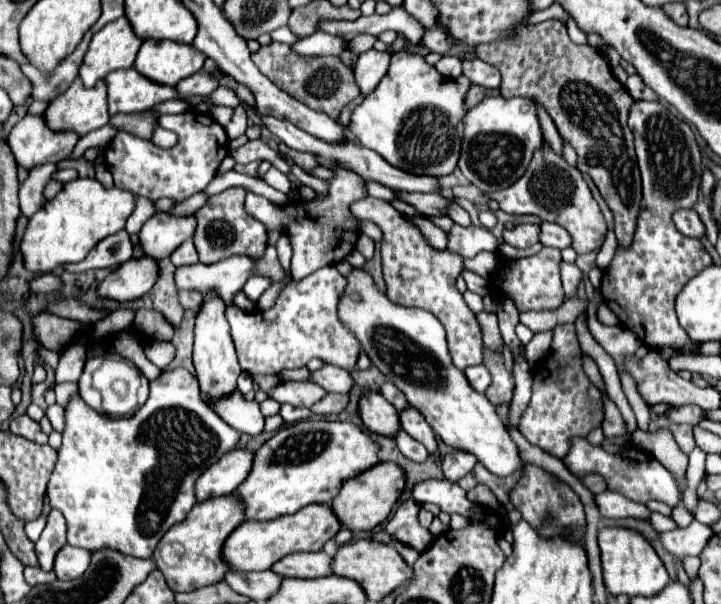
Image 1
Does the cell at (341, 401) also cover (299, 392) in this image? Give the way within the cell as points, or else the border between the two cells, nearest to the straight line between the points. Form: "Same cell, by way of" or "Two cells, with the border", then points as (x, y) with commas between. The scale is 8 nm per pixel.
Two cells, with the border (310, 408), (313, 407), (313, 405), (316, 405), (318, 402), (321, 402), (321, 399), (324, 399), (328, 395), (328, 393)

